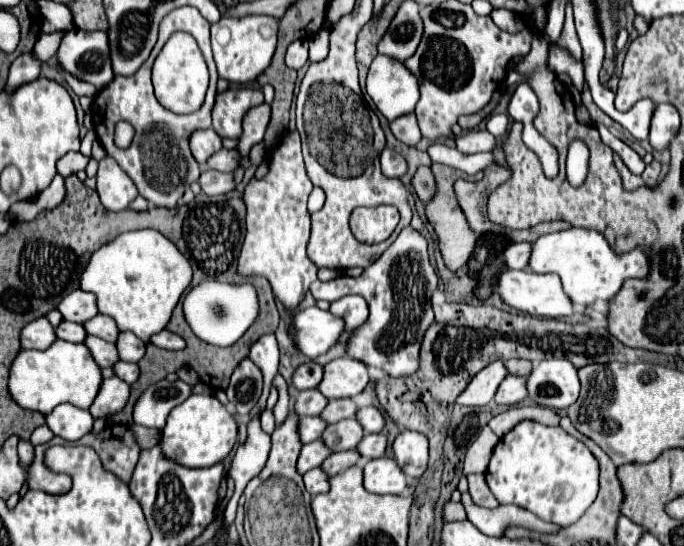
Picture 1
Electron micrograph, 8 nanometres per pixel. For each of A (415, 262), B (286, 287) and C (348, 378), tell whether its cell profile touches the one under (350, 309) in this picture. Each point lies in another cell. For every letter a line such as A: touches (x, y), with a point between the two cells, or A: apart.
A: touches (365, 302)
B: apart
C: apart

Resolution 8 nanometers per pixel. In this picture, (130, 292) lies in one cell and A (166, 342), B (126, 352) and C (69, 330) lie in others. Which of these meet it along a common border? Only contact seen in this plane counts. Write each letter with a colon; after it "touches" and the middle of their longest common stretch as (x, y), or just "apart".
A: touches (154, 334)
B: touches (135, 335)
C: apart

